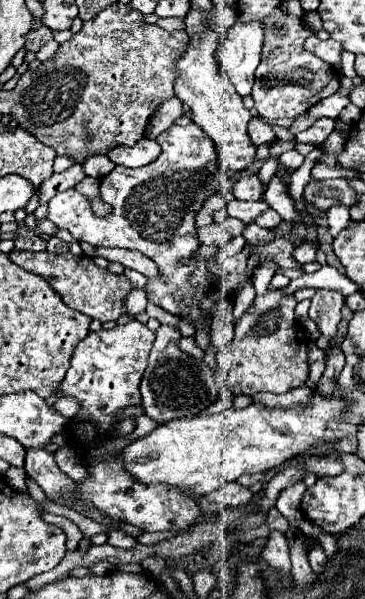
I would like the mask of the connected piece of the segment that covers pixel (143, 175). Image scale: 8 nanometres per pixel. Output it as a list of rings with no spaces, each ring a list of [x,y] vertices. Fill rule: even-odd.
[[[188,123],[186,127],[172,125],[160,133],[156,141],[162,147],[156,161],[140,169],[116,165],[112,173],[100,179],[100,201],[112,207],[108,215],[98,217],[88,197],[70,187],[50,199],[48,219],[56,227],[70,231],[76,241],[86,241],[94,247],[138,249],[148,255],[158,265],[158,277],[148,281],[150,287],[146,287],[148,299],[160,309],[190,321],[196,329],[206,327],[206,331],[212,333],[216,305],[220,301],[234,301],[240,285],[250,283],[262,263],[276,263],[278,269],[302,269],[302,263],[292,257],[296,249],[292,237],[300,241],[306,239],[308,213],[296,209],[296,221],[282,221],[278,227],[270,229],[274,233],[272,241],[246,243],[244,249],[230,259],[198,259],[200,243],[194,215],[204,199],[220,189],[218,183],[224,179],[218,171],[214,143],[196,123]],[[182,257],[190,263],[182,265],[178,261]]]

